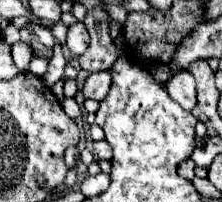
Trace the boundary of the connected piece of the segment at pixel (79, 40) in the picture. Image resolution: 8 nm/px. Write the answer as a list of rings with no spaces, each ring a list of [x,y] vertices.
[[[74,23],[68,27],[68,35],[66,35],[66,47],[68,47],[68,53],[74,55],[74,57],[80,57],[86,47],[88,47],[88,31],[84,27],[84,23]]]

